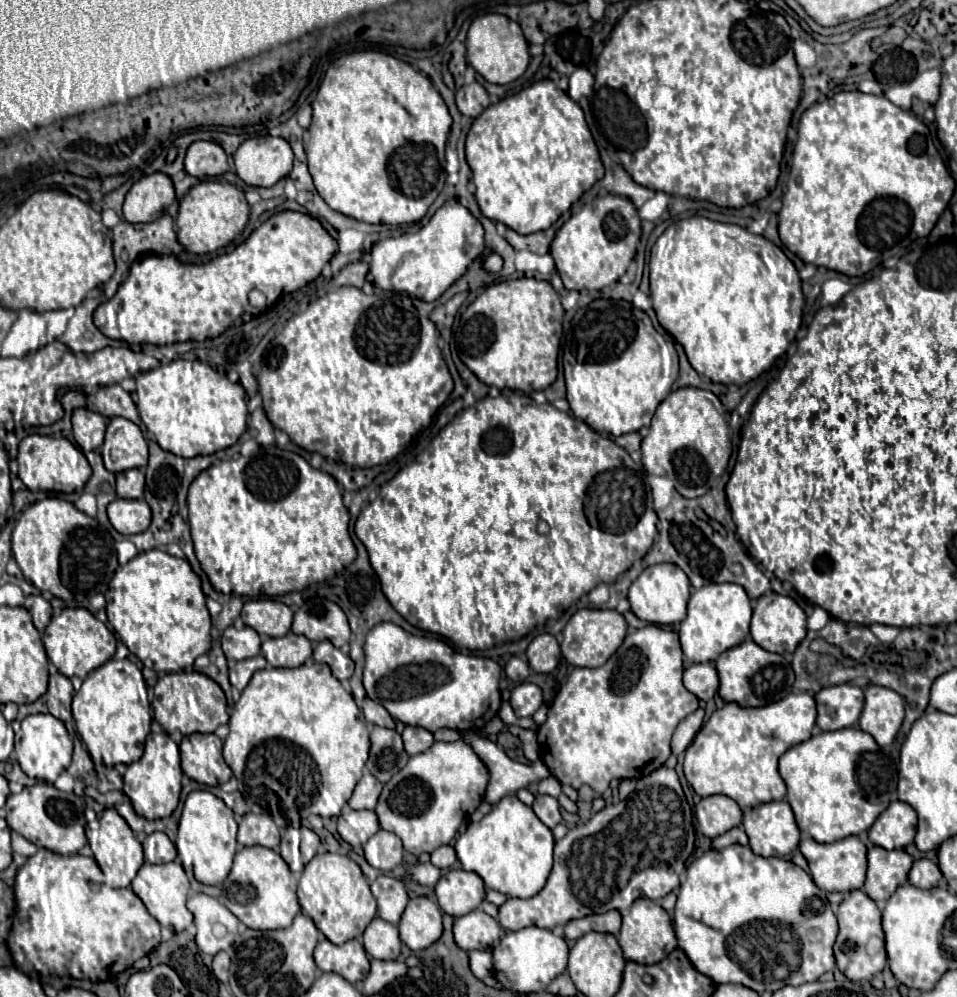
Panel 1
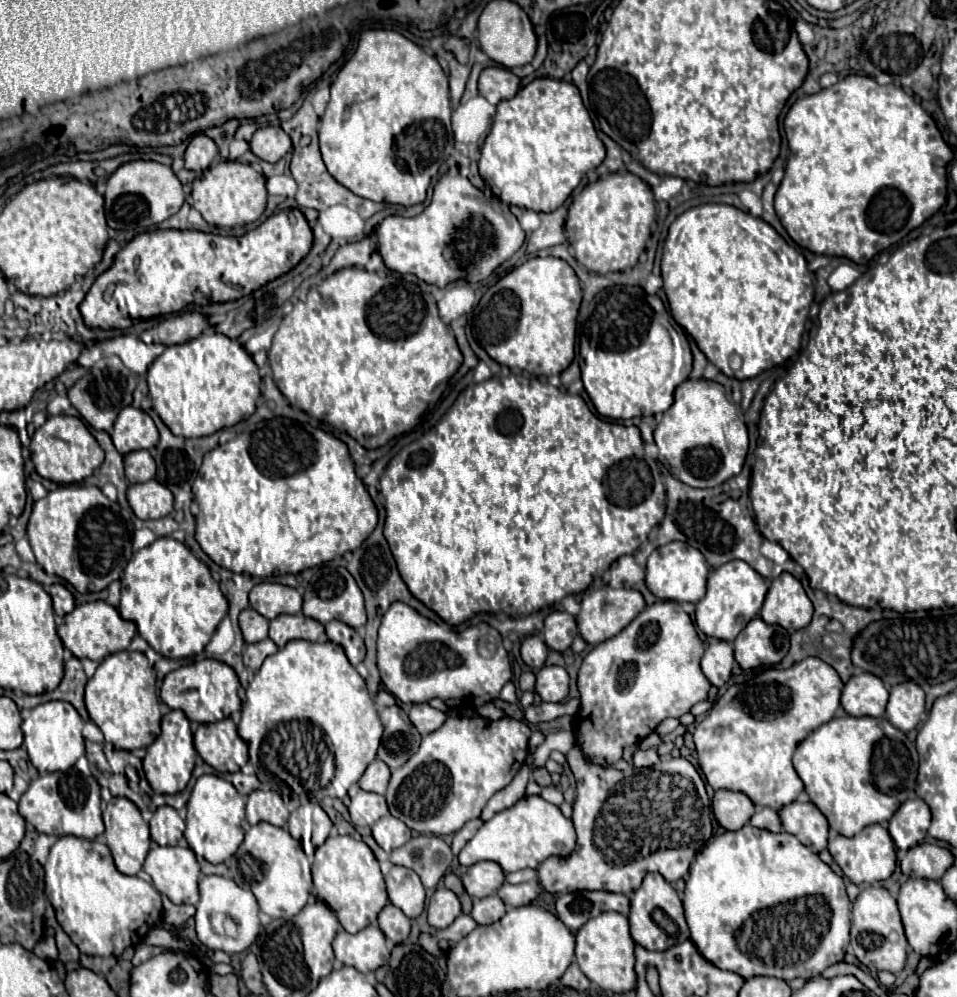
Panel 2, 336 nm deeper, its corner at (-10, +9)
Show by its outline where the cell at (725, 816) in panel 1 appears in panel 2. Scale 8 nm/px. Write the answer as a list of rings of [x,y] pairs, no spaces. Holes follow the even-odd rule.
[[[718,790],[712,798],[712,812],[720,826],[726,830],[742,828],[754,814],[754,810],[756,810],[754,802],[742,792]]]

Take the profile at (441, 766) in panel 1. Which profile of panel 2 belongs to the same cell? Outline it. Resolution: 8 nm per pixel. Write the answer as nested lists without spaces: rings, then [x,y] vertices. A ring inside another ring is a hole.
[[[450,716],[438,730],[422,736],[418,752],[404,766],[392,770],[392,778],[386,792],[390,814],[420,834],[442,836],[458,832],[468,820],[478,818],[486,802],[498,790],[508,786],[516,772],[524,766],[530,736],[532,730],[528,728],[528,724],[510,716],[502,716],[498,720],[488,720],[482,716]]]

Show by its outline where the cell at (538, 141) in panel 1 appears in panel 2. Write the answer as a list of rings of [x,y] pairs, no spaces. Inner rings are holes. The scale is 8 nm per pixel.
[[[536,78],[524,86],[514,98],[502,100],[498,104],[490,134],[484,140],[480,150],[480,176],[486,186],[506,204],[536,212],[554,212],[564,204],[570,192],[580,184],[582,176],[600,166],[604,160],[604,144],[596,136],[596,128],[590,120],[588,110],[582,104],[580,92],[572,82],[554,80],[554,78]]]

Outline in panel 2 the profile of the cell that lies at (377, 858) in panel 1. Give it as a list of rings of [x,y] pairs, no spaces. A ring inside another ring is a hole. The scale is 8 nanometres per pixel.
[[[384,816],[372,826],[372,836],[376,834],[378,846],[382,846],[386,852],[392,852],[394,848],[400,848],[412,838],[412,830],[394,816]]]

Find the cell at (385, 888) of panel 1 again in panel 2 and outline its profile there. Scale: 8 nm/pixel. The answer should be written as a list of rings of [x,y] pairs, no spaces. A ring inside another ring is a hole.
[[[392,866],[386,874],[388,896],[394,906],[398,906],[408,918],[416,918],[424,910],[426,890],[418,874],[404,866]]]

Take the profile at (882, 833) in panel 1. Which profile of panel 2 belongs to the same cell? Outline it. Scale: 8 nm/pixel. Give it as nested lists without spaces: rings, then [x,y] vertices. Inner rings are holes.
[[[912,798],[906,800],[898,812],[892,816],[888,832],[898,850],[910,850],[920,844],[930,826],[930,808],[924,800]]]

